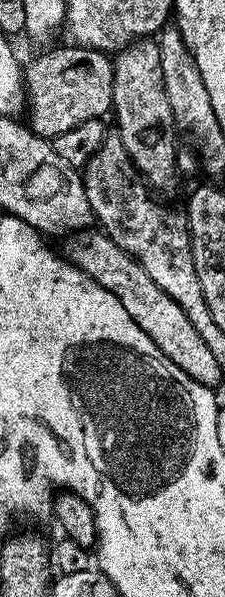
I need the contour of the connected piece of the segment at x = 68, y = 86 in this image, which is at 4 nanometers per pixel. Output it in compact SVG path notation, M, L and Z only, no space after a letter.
M69 45L58 46L55 50L32 59L30 66L28 62L24 70L28 115L30 114L28 125L34 133L47 140L68 132L68 128L76 128L76 124L84 124L84 120L105 119L111 113L114 104L114 63L111 55L100 50L91 50L89 46Z

